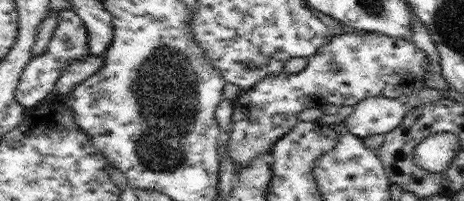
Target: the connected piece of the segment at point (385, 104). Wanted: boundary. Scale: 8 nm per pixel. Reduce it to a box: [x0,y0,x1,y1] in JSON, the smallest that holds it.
[346,96,407,138]

